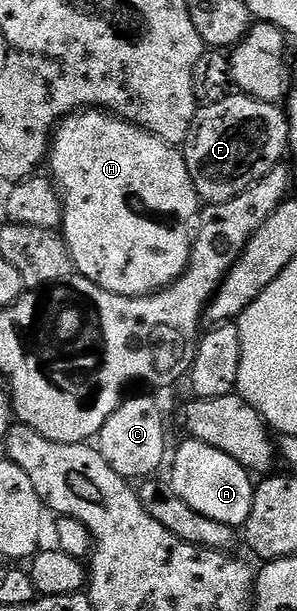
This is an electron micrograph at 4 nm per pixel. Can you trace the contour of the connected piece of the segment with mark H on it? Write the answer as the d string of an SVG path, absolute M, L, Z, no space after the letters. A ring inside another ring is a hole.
M83 109L75 114L67 115L58 124L50 145L48 156L49 174L53 182L60 188L62 196L62 226L60 234L66 240L70 256L74 261L74 270L81 278L100 285L108 293L117 295L152 295L169 287L185 273L190 265L190 257L194 253L194 236L200 223L200 200L198 191L194 188L192 177L188 173L186 156L177 146L166 143L160 137L143 131L128 119L120 119L117 115L101 109Z

